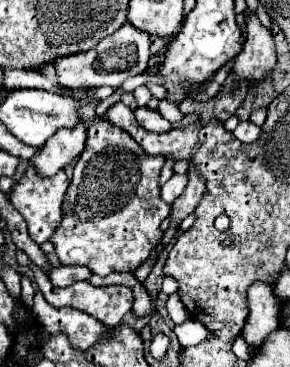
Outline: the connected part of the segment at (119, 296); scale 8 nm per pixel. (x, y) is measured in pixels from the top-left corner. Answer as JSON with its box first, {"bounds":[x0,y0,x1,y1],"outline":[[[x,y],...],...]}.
{"bounds":[16,250,133,326],"outline":[[[17,250],[16,261],[19,265],[30,266],[35,272],[35,282],[39,286],[39,290],[43,292],[45,300],[53,306],[73,306],[77,310],[85,310],[87,314],[93,314],[99,322],[115,326],[117,322],[121,322],[121,318],[125,316],[125,312],[131,310],[133,306],[133,292],[127,286],[93,286],[87,280],[75,282],[67,288],[53,288],[53,284],[49,282],[49,278],[45,274],[41,274],[41,270],[37,270],[37,266],[31,264],[28,256],[21,250]]]}

